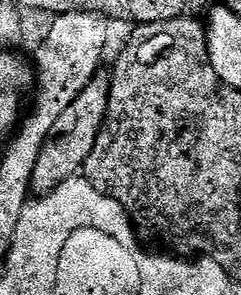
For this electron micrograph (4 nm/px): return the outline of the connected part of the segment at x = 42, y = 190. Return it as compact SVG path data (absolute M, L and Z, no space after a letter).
M97 77L78 93L74 105L58 117L54 129L50 129L50 137L42 145L42 153L38 153L38 162L34 164L31 194L39 197L50 194L58 185L81 174L86 157L90 157L90 149L94 149L94 141L98 141L98 133L106 121L108 112L109 80Z

